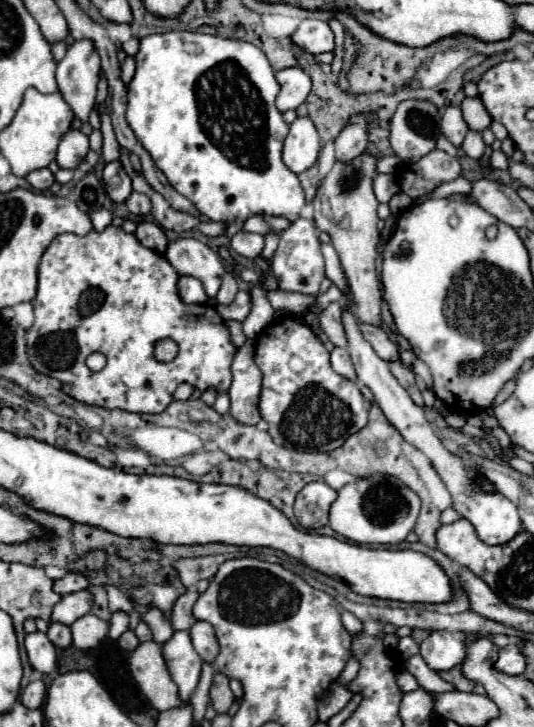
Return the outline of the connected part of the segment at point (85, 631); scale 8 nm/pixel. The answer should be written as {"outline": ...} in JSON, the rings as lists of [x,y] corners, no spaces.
{"outline":[[[86,614],[86,616],[78,618],[70,626],[70,630],[72,630],[74,646],[80,650],[88,650],[88,648],[94,648],[102,638],[106,638],[108,622],[96,618],[94,614]]]}

